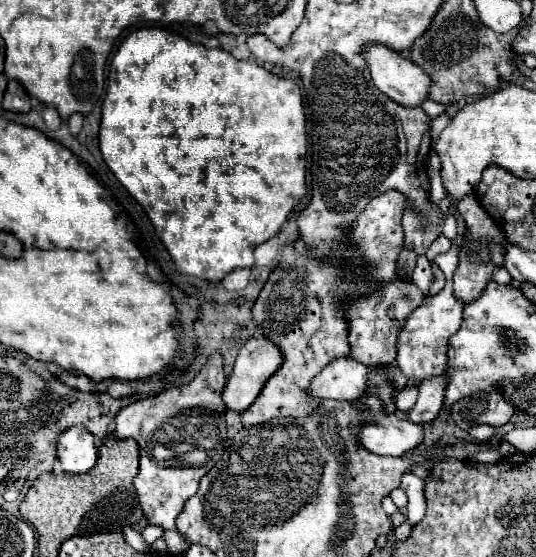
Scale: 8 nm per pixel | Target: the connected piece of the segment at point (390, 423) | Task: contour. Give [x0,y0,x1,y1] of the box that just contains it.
[354,390,422,456]

